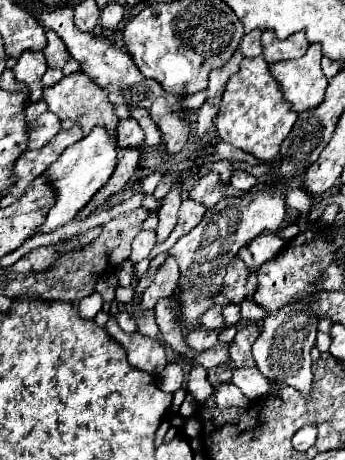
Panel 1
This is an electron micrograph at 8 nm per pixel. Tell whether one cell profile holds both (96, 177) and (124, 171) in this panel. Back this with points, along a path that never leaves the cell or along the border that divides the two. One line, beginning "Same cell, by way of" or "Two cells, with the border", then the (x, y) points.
Two cells, with the border (76, 218), (76, 215), (90, 202), (90, 199), (112, 177), (118, 164), (119, 148)

